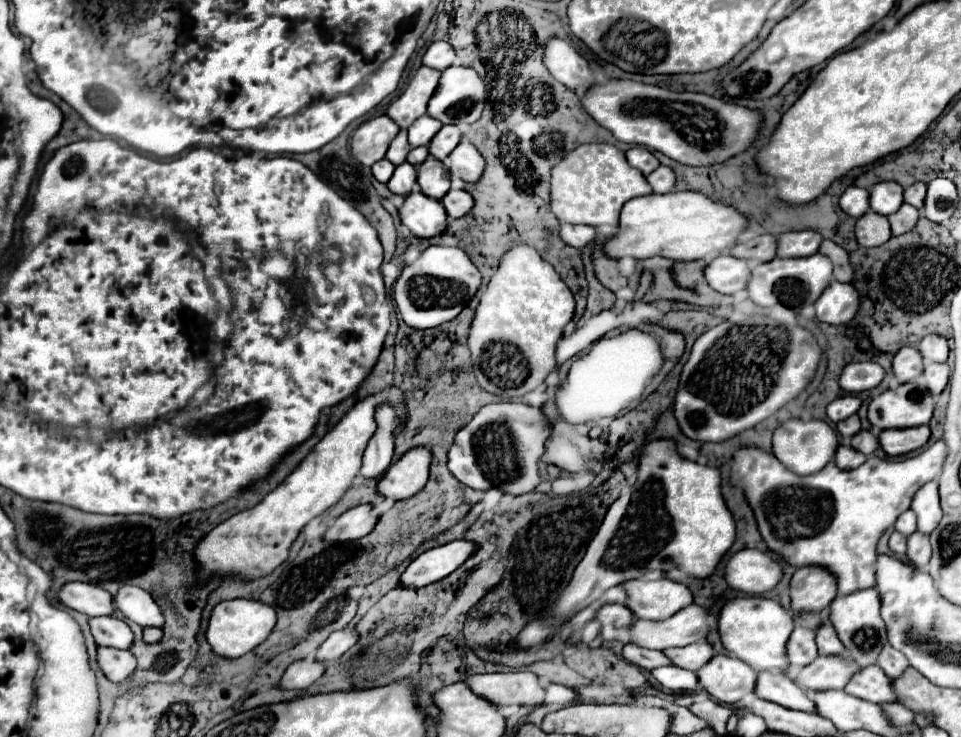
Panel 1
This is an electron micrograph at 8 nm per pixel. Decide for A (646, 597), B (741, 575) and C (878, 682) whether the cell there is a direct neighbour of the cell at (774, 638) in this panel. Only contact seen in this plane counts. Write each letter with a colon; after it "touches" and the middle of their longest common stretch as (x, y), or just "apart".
A: apart
B: touches (746, 595)
C: apart

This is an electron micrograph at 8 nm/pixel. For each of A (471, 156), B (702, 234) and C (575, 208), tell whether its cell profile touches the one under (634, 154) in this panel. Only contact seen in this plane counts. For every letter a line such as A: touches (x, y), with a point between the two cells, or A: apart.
A: apart
B: apart
C: touches (633, 166)

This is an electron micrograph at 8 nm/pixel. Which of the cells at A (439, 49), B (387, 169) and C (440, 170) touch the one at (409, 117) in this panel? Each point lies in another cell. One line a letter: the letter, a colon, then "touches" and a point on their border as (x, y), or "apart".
A: touches (431, 67)
B: apart
C: apart

